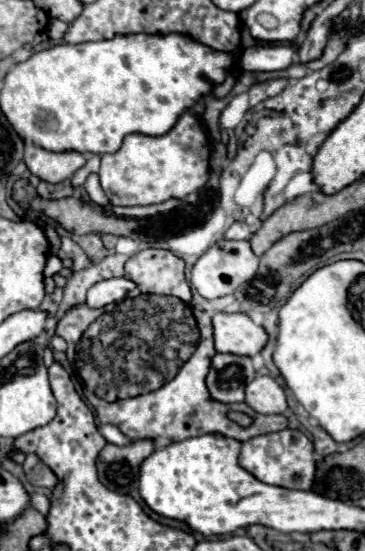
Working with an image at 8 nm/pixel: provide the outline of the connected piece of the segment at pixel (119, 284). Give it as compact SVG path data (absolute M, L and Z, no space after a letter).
M128 277L106 279L106 281L92 285L92 289L88 291L86 303L90 307L104 307L108 303L116 303L116 301L124 299L126 293L130 293L134 287L136 285L132 285L132 281L128 281Z

